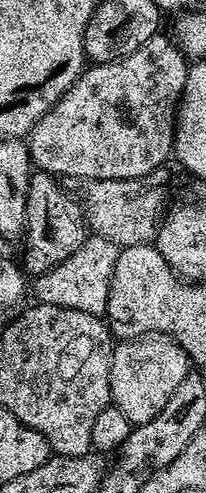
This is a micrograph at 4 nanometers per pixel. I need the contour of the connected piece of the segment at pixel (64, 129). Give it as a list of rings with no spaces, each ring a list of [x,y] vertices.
[[[158,34],[155,38],[151,38],[151,42],[147,42],[143,47],[128,55],[127,58],[115,59],[107,64],[97,64],[90,67],[85,75],[78,80],[73,91],[61,99],[60,104],[49,112],[36,128],[33,129],[27,140],[29,149],[29,159],[32,167],[37,168],[41,172],[46,172],[49,176],[66,176],[69,180],[85,180],[84,182],[96,182],[99,180],[139,180],[150,174],[160,173],[161,167],[168,162],[169,156],[175,152],[175,137],[177,135],[177,113],[181,107],[181,98],[185,95],[185,87],[187,86],[187,78],[189,77],[190,61],[184,52],[172,39],[169,40],[165,34]]]

